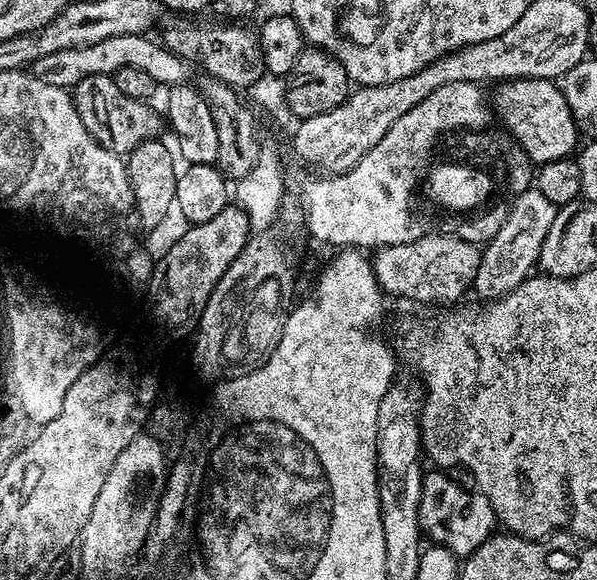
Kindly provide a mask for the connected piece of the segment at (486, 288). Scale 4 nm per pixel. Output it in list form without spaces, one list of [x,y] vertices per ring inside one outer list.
[[[535,188],[516,195],[509,206],[509,215],[503,228],[499,228],[493,239],[484,243],[477,281],[471,287],[472,293],[477,293],[481,300],[496,300],[523,285],[540,263],[543,240],[547,240],[547,228],[551,228],[558,209],[551,204],[551,200],[547,200],[547,196],[543,196],[543,192]]]

